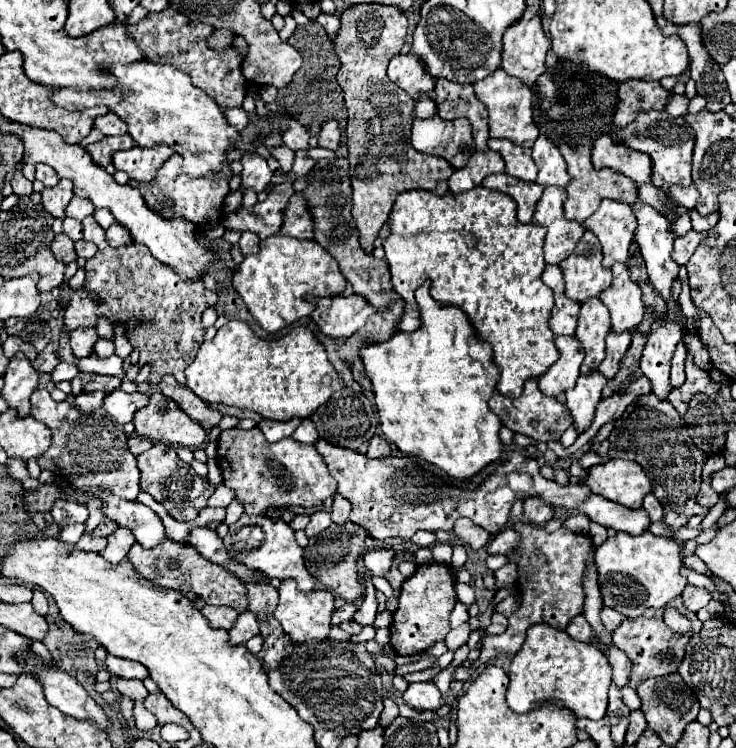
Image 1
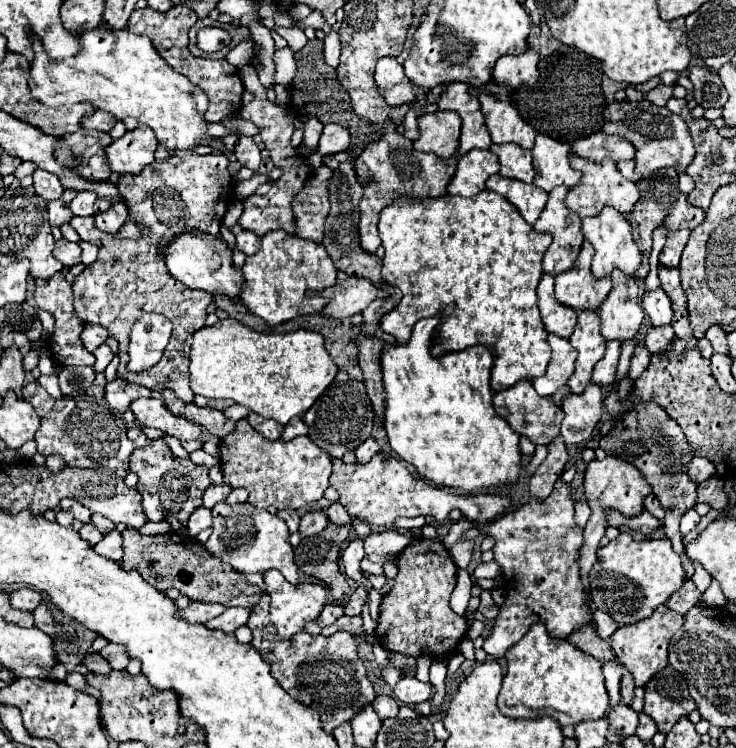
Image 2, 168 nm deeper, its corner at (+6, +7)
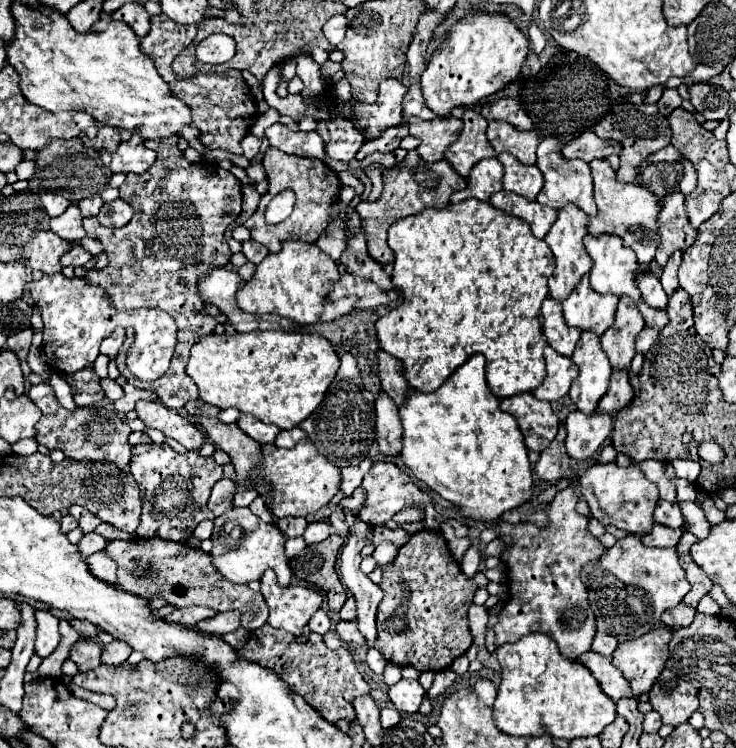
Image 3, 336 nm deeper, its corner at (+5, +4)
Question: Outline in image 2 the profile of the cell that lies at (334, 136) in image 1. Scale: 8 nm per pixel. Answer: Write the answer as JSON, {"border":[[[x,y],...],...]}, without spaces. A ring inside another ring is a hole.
{"border":[[[338,123],[324,125],[320,145],[318,145],[320,155],[332,155],[338,151],[346,151],[348,145],[350,145],[350,133],[346,127],[342,127]]]}

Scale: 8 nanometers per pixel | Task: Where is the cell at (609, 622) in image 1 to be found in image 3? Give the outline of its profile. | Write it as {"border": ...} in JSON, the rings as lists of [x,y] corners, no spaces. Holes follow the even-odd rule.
{"border":[[[601,632],[595,636],[593,646],[591,646],[593,652],[603,654],[603,656],[607,656],[607,658],[613,654],[615,648],[617,648],[617,640],[615,640],[613,636],[609,636],[609,634],[601,634]]]}

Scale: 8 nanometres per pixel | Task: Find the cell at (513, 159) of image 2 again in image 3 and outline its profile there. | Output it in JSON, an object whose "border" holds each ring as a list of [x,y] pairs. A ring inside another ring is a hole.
{"border":[[[499,154],[501,164],[505,166],[503,190],[515,192],[527,200],[535,200],[543,188],[543,174],[537,166],[525,166],[517,162],[511,154]]]}

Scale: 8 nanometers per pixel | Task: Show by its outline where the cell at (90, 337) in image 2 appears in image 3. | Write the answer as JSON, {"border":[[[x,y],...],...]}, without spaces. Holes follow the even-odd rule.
{"border":[[[117,328],[109,338],[101,342],[101,354],[109,356],[109,360],[117,360],[117,354],[125,342],[125,328]]]}

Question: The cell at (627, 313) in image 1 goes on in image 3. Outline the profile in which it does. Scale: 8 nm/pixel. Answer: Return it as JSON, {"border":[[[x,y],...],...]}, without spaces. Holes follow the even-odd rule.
{"border":[[[621,298],[615,314],[615,326],[601,336],[601,348],[613,370],[629,370],[635,356],[635,336],[645,328],[643,316],[631,298]]]}

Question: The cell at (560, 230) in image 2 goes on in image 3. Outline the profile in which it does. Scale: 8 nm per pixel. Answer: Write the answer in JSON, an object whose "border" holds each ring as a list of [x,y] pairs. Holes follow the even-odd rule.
{"border":[[[567,204],[563,210],[559,210],[555,224],[551,226],[551,230],[545,236],[545,242],[549,244],[549,248],[555,256],[553,276],[549,278],[549,296],[557,298],[557,302],[563,302],[563,298],[567,298],[567,294],[571,294],[571,290],[575,290],[575,286],[581,282],[581,278],[587,272],[591,272],[591,258],[583,246],[585,234],[587,234],[587,214],[583,210],[579,210],[577,206]]]}

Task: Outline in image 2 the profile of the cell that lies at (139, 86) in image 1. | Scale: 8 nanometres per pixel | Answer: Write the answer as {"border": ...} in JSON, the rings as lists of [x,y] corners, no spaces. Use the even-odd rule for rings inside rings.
{"border":[[[104,27],[84,29],[80,37],[82,51],[54,63],[50,63],[52,59],[44,53],[38,39],[34,39],[36,57],[30,65],[28,85],[36,101],[48,107],[90,101],[96,109],[112,113],[128,131],[136,129],[140,123],[152,127],[156,139],[170,151],[190,151],[196,147],[198,139],[206,139],[206,93],[194,87],[182,73],[168,67],[148,37]]]}

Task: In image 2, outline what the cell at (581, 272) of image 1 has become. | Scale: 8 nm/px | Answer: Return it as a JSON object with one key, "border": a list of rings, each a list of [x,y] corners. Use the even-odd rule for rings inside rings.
{"border":[[[590,241],[582,243],[582,251],[578,259],[574,261],[574,267],[570,271],[558,273],[556,277],[556,299],[562,305],[568,305],[572,309],[596,309],[604,297],[612,289],[610,277],[606,279],[594,279],[590,271],[590,261],[594,257],[594,247]]]}

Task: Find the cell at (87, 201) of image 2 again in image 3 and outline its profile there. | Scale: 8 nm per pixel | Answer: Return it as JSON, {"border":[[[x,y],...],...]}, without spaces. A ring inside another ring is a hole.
{"border":[[[95,194],[95,196],[91,196],[91,198],[79,200],[77,206],[79,206],[79,210],[81,210],[83,216],[97,216],[97,214],[99,214],[99,208],[103,206],[103,200],[101,200],[99,194]]]}

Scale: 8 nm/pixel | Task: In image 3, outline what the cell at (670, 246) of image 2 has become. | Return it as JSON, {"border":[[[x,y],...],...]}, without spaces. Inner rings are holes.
{"border":[[[675,252],[675,254],[671,256],[671,260],[667,262],[667,266],[663,268],[663,274],[661,274],[661,284],[663,284],[663,288],[665,288],[665,292],[667,292],[669,296],[679,288],[679,282],[677,282],[679,264],[681,264],[681,254]]]}

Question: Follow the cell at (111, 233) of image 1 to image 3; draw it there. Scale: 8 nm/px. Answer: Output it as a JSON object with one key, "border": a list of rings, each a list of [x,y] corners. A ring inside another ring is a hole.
{"border":[[[121,198],[103,204],[103,208],[101,208],[101,212],[99,212],[99,222],[101,222],[101,226],[121,228],[121,226],[125,226],[131,218],[133,218],[133,208],[131,208],[125,200],[121,200]]]}

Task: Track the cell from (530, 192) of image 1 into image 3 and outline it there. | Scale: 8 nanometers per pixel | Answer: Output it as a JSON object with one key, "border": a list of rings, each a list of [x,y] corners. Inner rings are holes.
{"border":[[[497,192],[491,198],[491,206],[497,210],[503,210],[515,218],[525,220],[531,226],[531,232],[535,238],[545,238],[547,230],[553,226],[557,212],[549,206],[541,206],[537,202],[527,202],[525,198],[519,198],[509,192]]]}

